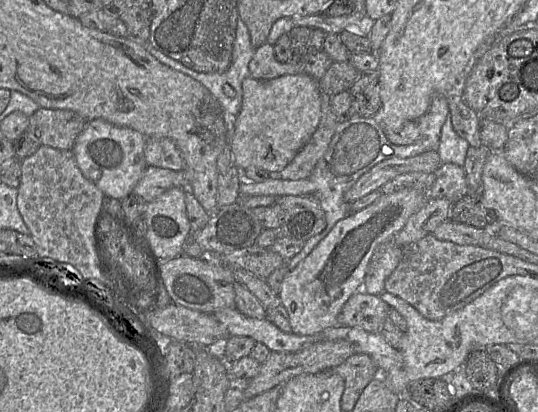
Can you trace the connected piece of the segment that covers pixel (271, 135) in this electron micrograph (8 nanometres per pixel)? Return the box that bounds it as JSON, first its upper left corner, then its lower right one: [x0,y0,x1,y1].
[231,73,321,172]

